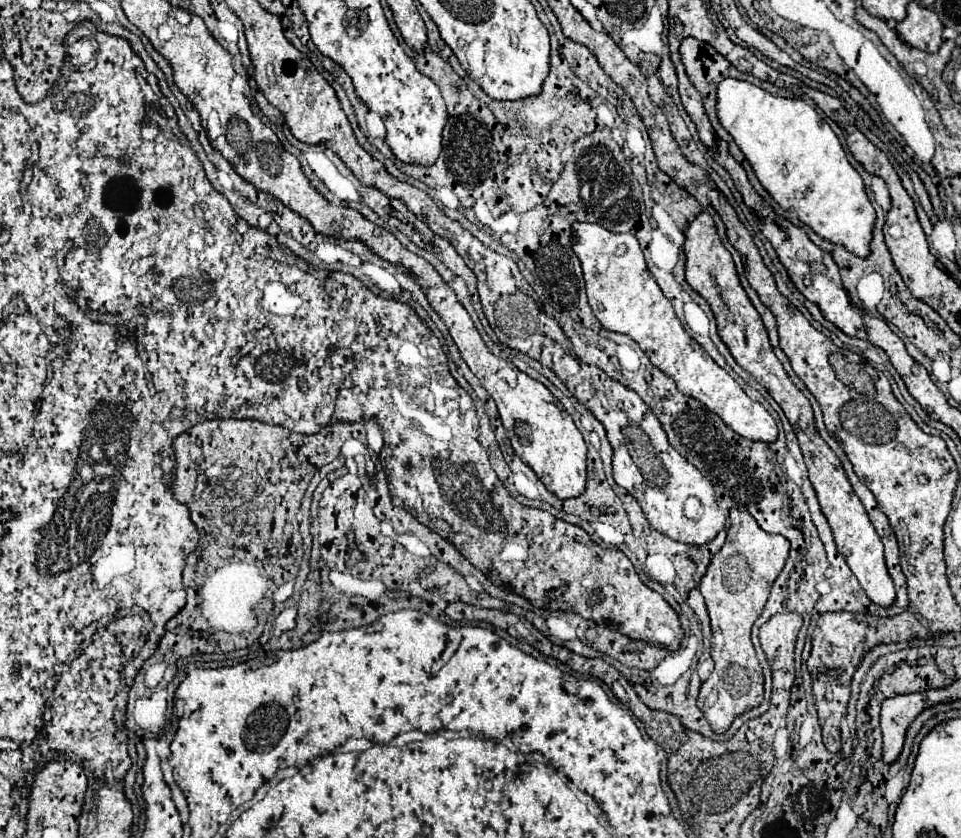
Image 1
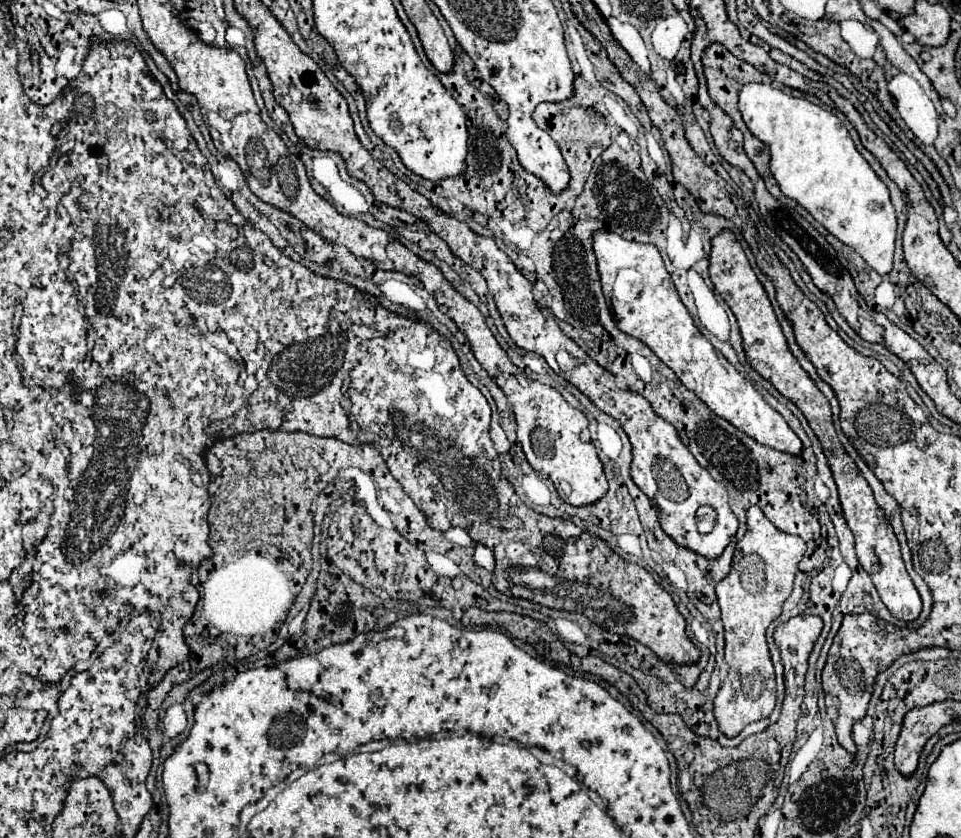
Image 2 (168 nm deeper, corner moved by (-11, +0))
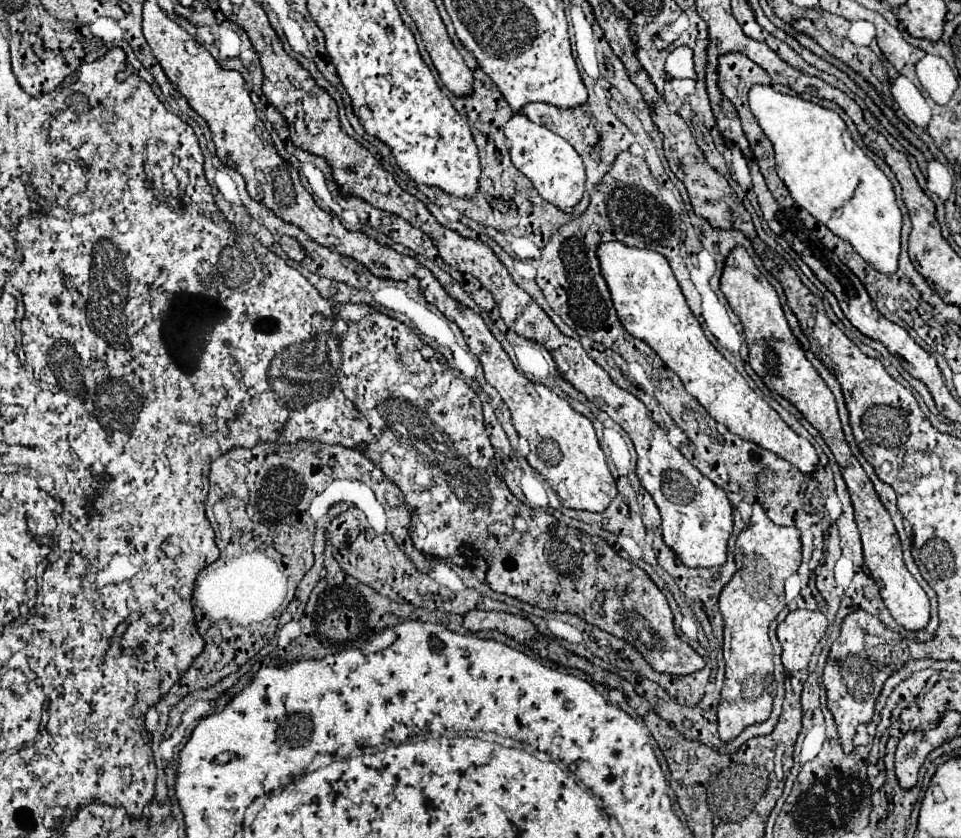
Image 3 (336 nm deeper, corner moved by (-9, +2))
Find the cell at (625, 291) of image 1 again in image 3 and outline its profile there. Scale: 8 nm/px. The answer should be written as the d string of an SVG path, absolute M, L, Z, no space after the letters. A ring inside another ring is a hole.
M620 241L602 243L598 247L602 277L606 279L614 307L624 329L646 341L658 357L682 379L686 391L722 425L738 437L760 445L798 467L804 475L812 475L818 467L816 449L800 435L796 435L782 417L758 397L746 379L728 363L720 351L706 339L698 319L690 311L678 281L664 255L650 249L626 247Z

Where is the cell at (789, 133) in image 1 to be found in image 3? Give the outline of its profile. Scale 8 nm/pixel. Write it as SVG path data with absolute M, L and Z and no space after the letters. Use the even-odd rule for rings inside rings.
M754 85L750 89L748 101L764 135L774 145L776 171L778 171L778 177L782 177L782 181L786 183L792 199L808 213L812 213L820 223L824 223L834 235L848 241L870 267L888 275L896 273L898 255L900 255L902 213L898 209L892 183L878 169L878 165L856 143L852 143L850 131L846 123L840 119L840 115L816 103L804 101L802 97L782 95L772 87L764 87L764 85Z

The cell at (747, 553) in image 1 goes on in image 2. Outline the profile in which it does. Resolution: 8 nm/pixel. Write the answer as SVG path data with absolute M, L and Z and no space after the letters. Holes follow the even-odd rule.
M750 507L746 511L746 525L748 531L746 535L738 541L734 559L732 559L732 569L722 583L716 587L716 597L718 605L722 611L722 621L724 621L724 659L730 667L726 679L722 681L722 687L714 699L714 717L718 721L720 731L726 737L736 737L748 723L766 719L776 705L776 681L774 681L774 667L770 661L768 645L766 645L766 629L768 625L780 615L782 603L788 599L794 583L794 575L798 571L798 563L802 555L806 553L806 543L798 535L790 535L784 531L778 531L762 513L760 507Z

